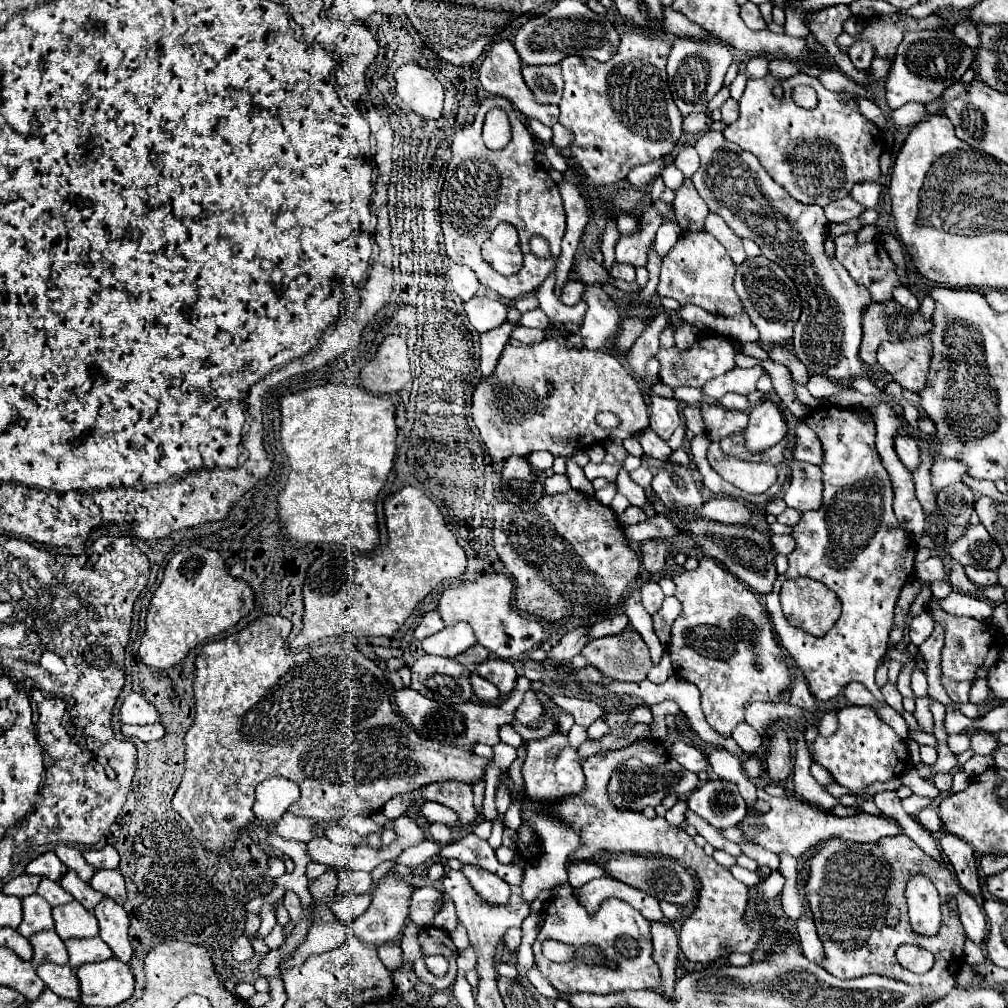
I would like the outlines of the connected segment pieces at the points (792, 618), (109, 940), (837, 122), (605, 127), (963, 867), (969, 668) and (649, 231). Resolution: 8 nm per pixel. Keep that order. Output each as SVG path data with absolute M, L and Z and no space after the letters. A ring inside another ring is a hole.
M797 577L797 579L785 581L781 587L780 601L789 623L805 629L807 633L811 633L815 637L823 637L835 625L839 619L839 613L841 613L841 601L837 599L837 595L831 589L827 589L823 583L819 583L815 579L807 579L807 577Z
M105 897L95 909L93 909L97 921L99 921L99 937L111 947L117 959L127 963L131 959L131 943L129 943L129 915L121 905L117 905L113 899Z
M805 73L781 79L779 83L783 97L773 95L773 75L747 81L739 99L739 119L723 131L727 141L753 153L775 183L801 203L829 205L847 197L855 183L879 179L879 157L883 153L879 129L869 123L853 103L841 103L837 93L827 91L817 77ZM797 85L809 85L817 91L819 103L815 109L807 111L793 101L791 93Z
M627 27L627 31L621 35L619 51L607 63L601 63L589 57L577 57L577 55L565 57L559 63L563 81L565 81L563 99L559 103L559 109L561 109L559 123L567 127L569 131L573 131L575 139L569 145L571 153L579 161L585 175L595 185L613 185L625 179L633 167L665 157L677 145L683 133L681 131L683 115L679 113L667 85L665 65L667 65L669 51L671 51L671 45L667 39L659 35L655 37L643 31L641 27Z
M945 835L939 843L949 863L953 865L953 871L961 883L961 889L965 889L969 895L979 895L981 885L979 885L979 875L977 875L977 863L975 863L975 855L969 843L957 839L955 835Z
M935 597L927 601L927 611L931 619L945 629L945 647L943 647L943 659L941 659L943 675L953 681L969 681L969 683L975 683L979 679L987 681L991 667L999 661L1003 649L1007 647L1007 639L1003 637L1003 633L999 633L995 627L987 625L985 621L945 613L939 607L939 599Z
M649 207L641 219L639 219L639 231L627 237L621 237L617 247L615 247L615 255L617 255L617 263L629 263L633 267L645 267L647 265L647 253L655 241L655 233L663 223L663 217Z

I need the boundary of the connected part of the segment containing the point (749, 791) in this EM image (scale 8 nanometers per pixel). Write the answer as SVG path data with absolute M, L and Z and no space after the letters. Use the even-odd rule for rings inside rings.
M713 747L713 751L709 753L709 765L719 779L727 779L731 783L737 783L739 793L743 793L743 799L747 801L749 807L755 803L755 799L757 799L755 789L757 787L747 777L747 773L743 769L743 761L737 753L731 753L723 747Z

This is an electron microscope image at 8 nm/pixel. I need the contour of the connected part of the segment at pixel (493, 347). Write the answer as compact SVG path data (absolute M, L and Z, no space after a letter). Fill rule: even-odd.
M505 321L501 327L487 331L487 333L481 333L481 371L483 371L483 377L493 375L493 369L497 367L499 355L501 355L505 343L509 341L513 327L515 325Z

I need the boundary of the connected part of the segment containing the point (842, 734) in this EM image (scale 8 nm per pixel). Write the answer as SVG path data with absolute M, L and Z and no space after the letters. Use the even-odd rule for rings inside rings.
M843 707L839 709L839 729L835 735L825 739L815 739L811 745L813 759L821 767L825 767L835 783L845 787L851 795L863 797L867 787L877 781L889 781L899 777L909 767L909 753L905 743L897 737L897 733L883 723L871 707Z

